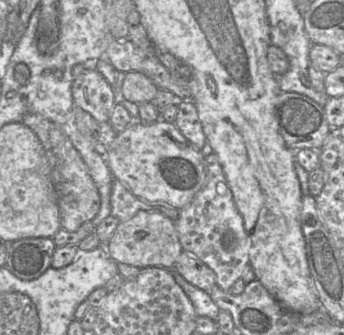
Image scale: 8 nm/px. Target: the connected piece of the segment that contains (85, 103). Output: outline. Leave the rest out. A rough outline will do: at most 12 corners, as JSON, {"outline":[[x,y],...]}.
{"outline":[[97,70],[74,78],[76,106],[97,122],[109,122],[112,87]]}

